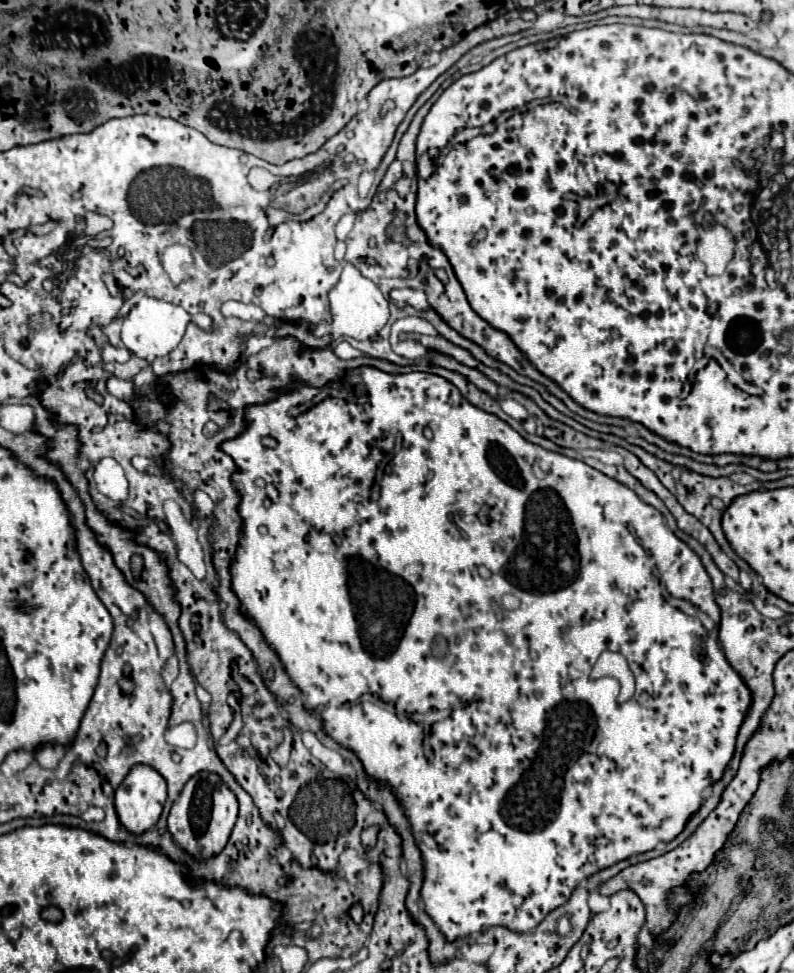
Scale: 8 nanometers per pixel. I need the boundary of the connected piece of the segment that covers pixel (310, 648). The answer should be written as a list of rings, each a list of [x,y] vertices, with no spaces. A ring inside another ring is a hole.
[[[358,368],[348,372],[348,382],[356,382],[356,394],[362,394],[366,388],[370,404],[356,406],[334,396],[324,398],[324,390],[294,382],[288,394],[278,396],[274,402],[246,408],[248,430],[222,444],[222,450],[232,456],[240,470],[234,476],[234,482],[242,496],[240,516],[244,520],[236,558],[232,562],[232,588],[240,598],[242,612],[260,626],[266,642],[280,656],[292,682],[304,692],[304,706],[320,708],[318,714],[324,720],[326,734],[354,750],[362,760],[366,774],[386,782],[402,802],[424,858],[426,876],[420,892],[422,902],[430,918],[444,932],[446,940],[452,942],[454,938],[484,932],[492,926],[530,932],[554,908],[566,904],[574,888],[594,872],[610,868],[610,864],[634,854],[650,852],[660,842],[672,842],[682,834],[686,822],[704,804],[702,792],[724,776],[724,770],[736,752],[738,728],[742,726],[742,720],[746,720],[746,712],[750,712],[750,690],[742,684],[738,672],[730,668],[718,644],[718,630],[708,632],[698,618],[684,614],[670,602],[670,598],[686,600],[718,624],[718,604],[714,602],[710,576],[706,568],[702,568],[698,554],[676,538],[666,526],[664,516],[650,504],[642,502],[630,488],[584,462],[526,442],[506,422],[472,406],[440,376],[424,372],[392,376],[376,368]],[[258,478],[266,482],[264,488],[256,486]],[[482,506],[490,508],[490,522],[486,524],[478,520]],[[538,546],[548,546],[550,552],[540,552]],[[508,562],[512,566],[504,568]],[[481,565],[492,570],[492,576],[487,580],[482,580],[476,572]],[[604,650],[624,654],[636,676],[636,694],[626,704],[628,714],[622,712],[622,704],[618,702],[618,680],[590,680],[592,664],[596,664]],[[430,710],[450,712],[430,730],[430,744],[434,750],[432,762],[428,762],[424,754],[424,738],[418,740],[422,724],[414,720],[416,714],[426,714]]]

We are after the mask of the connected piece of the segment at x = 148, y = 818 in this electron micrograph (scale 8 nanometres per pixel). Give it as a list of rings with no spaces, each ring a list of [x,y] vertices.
[[[136,764],[128,772],[128,776],[122,780],[122,784],[118,786],[116,796],[114,796],[114,806],[116,806],[122,826],[134,834],[142,834],[148,828],[152,828],[162,814],[162,804],[166,802],[166,796],[168,796],[166,780],[162,780],[160,772],[156,772],[154,768],[150,768],[146,764]]]

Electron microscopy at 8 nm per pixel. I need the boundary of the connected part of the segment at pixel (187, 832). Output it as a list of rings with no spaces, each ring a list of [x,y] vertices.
[[[200,772],[198,776],[192,776],[184,790],[180,792],[180,798],[174,802],[170,816],[168,816],[168,828],[174,840],[194,858],[208,858],[218,854],[236,824],[238,818],[238,798],[226,784],[222,784],[220,776],[214,776],[214,772]]]

